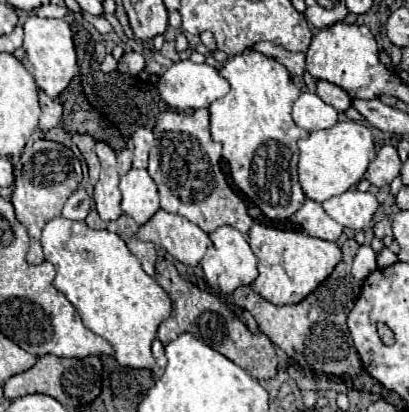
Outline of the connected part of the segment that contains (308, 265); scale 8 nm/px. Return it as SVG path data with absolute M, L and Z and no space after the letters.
M260 223L252 225L252 229L248 231L248 243L252 247L252 253L258 257L260 271L260 275L252 283L252 289L274 305L300 303L334 271L334 267L342 259L340 247L336 243L310 237L304 231L282 231Z

